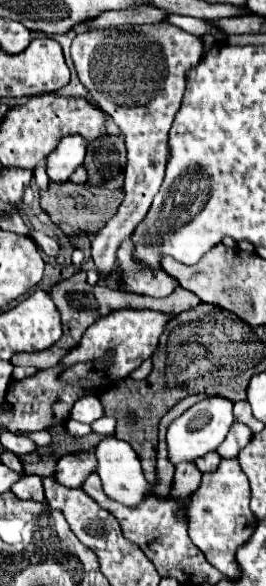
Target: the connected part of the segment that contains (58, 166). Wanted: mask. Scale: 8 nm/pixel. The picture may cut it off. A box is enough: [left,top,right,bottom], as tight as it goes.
[45,135,85,183]

